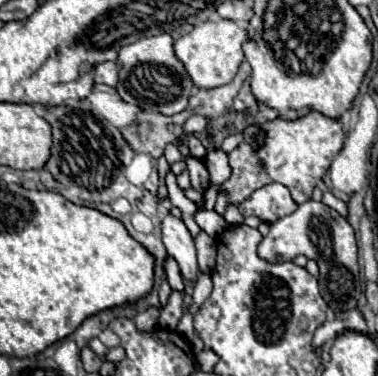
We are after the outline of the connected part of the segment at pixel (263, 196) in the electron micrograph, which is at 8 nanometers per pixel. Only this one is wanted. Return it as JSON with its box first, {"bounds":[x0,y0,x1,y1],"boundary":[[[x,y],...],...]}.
{"bounds":[240,182,298,218],"boundary":[[[278,182],[266,184],[250,194],[240,204],[242,216],[260,216],[260,218],[284,218],[292,214],[298,208],[298,204],[292,200],[290,190]]]}

